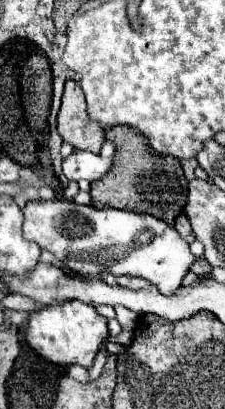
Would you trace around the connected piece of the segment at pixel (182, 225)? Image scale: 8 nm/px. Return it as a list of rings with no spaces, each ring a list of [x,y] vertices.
[[[184,213],[180,215],[180,219],[176,219],[174,229],[180,233],[180,237],[184,237],[184,241],[188,241],[188,243],[194,241],[194,233],[192,233],[192,229],[190,229],[190,221],[188,221],[188,217],[186,217]]]

